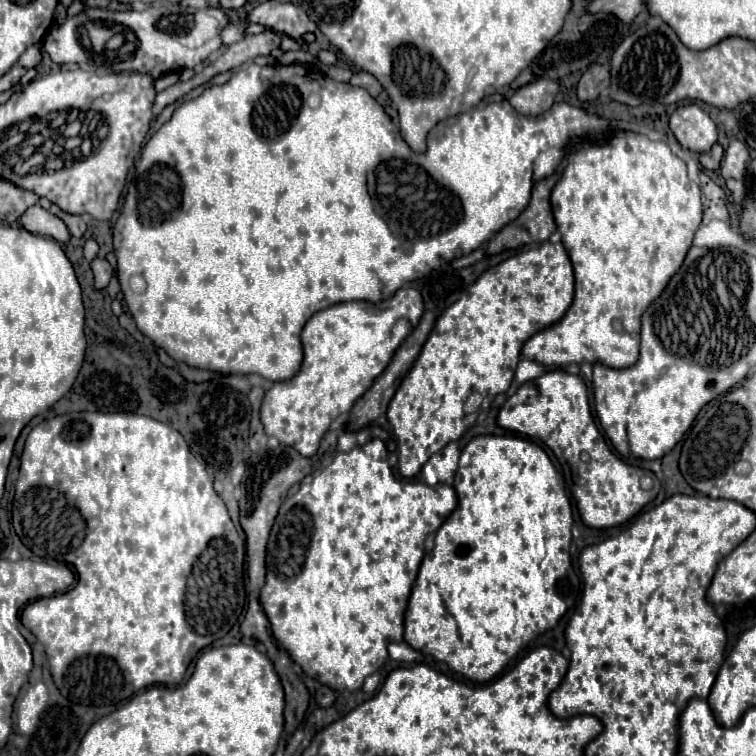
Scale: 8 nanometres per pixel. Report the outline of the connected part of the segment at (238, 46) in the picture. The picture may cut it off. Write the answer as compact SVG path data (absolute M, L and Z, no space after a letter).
M268 29L260 35L246 35L242 41L224 49L224 53L218 59L216 69L218 71L236 69L242 63L252 61L258 55L270 55L278 47L280 47L280 35L274 33L272 29Z

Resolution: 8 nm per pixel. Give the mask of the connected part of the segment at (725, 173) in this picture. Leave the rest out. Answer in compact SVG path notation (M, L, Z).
M732 139L722 159L722 167L720 167L722 177L724 179L744 179L746 161L748 161L748 147L742 141Z

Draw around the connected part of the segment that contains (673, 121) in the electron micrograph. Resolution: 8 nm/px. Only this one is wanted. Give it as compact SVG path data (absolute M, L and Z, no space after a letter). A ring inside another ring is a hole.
M682 105L670 115L670 129L684 149L706 153L718 139L714 121L696 105Z

